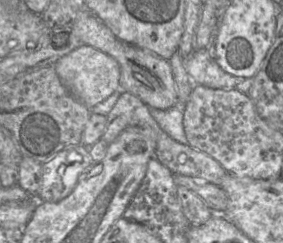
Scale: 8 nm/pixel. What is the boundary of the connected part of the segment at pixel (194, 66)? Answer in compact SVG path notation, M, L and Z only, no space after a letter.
M213 45L192 51L185 59L184 66L194 85L212 89L232 90L245 78L238 78L225 72L216 62Z

